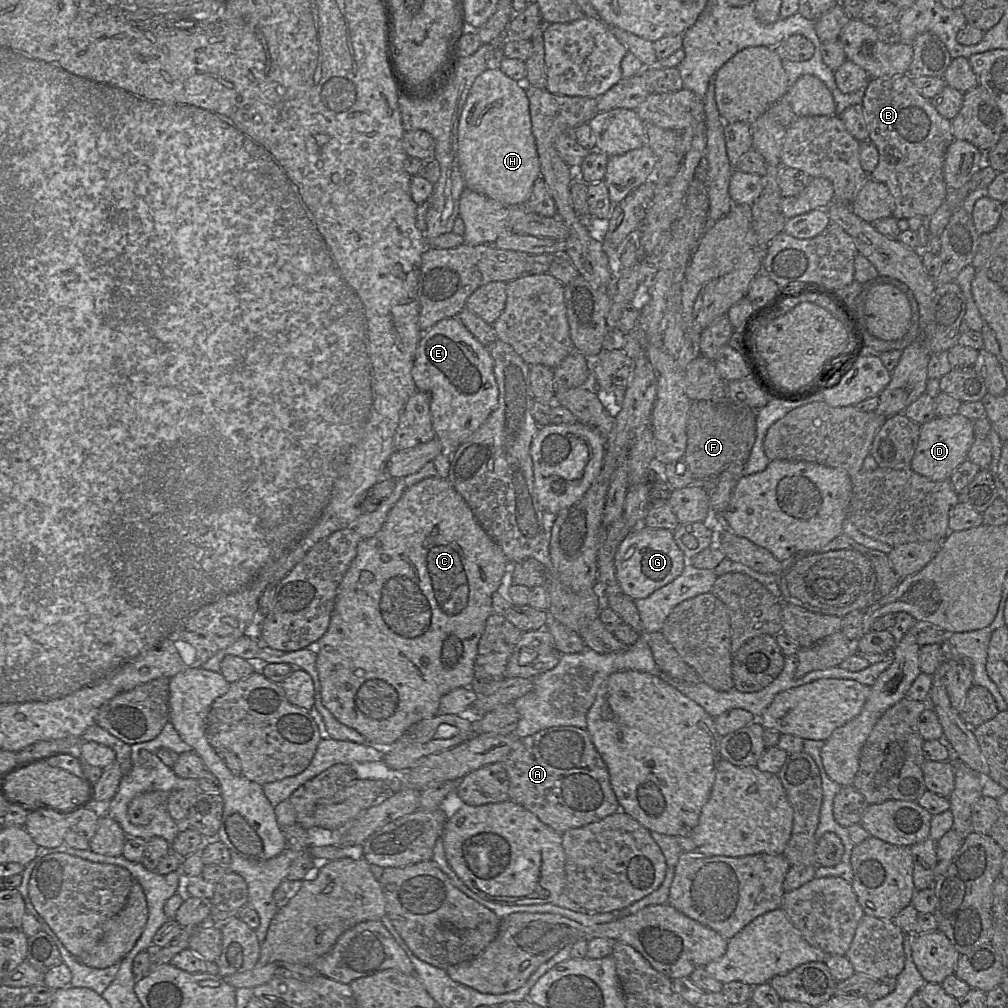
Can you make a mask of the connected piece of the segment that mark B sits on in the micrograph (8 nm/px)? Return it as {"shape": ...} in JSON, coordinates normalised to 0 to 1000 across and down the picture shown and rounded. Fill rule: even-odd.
{"shape":[[[892,74],[884,77],[863,77],[855,105],[858,111],[862,137],[870,146],[872,160],[863,176],[877,182],[887,196],[886,214],[902,217],[906,214],[924,215],[940,192],[936,175],[938,152],[946,139],[944,119],[936,117],[924,103],[924,98],[915,95],[907,86],[905,75]]]}

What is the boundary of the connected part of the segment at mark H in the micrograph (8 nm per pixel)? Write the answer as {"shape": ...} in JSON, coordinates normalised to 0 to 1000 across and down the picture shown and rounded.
{"shape":[[[483,67],[468,83],[454,123],[454,160],[462,187],[502,204],[520,203],[526,196],[531,179],[537,176],[521,89],[519,82],[505,77],[496,67]]]}

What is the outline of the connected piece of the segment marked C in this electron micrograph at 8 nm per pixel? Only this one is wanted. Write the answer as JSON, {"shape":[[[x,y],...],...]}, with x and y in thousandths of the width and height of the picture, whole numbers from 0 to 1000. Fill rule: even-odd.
{"shape":[[[427,473],[406,483],[386,507],[378,526],[355,540],[353,553],[335,582],[325,624],[313,640],[320,699],[336,716],[352,723],[366,737],[377,742],[387,741],[407,721],[435,708],[437,694],[441,688],[455,682],[467,682],[474,638],[482,616],[489,608],[488,591],[497,581],[505,561],[497,544],[480,527],[462,497],[444,475]]]}

